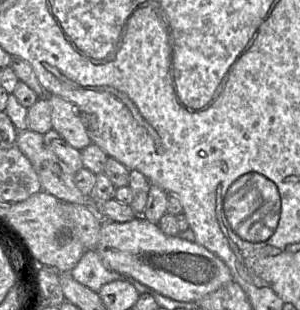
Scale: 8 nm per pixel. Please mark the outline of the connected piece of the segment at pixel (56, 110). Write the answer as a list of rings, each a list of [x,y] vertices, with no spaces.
[[[47,95],[51,105],[52,126],[73,148],[82,151],[92,141],[74,105],[68,100]]]

